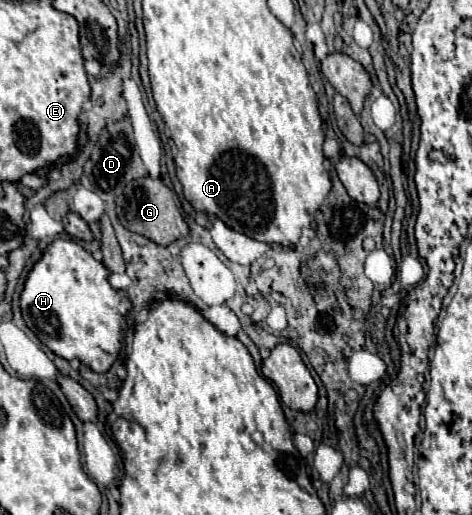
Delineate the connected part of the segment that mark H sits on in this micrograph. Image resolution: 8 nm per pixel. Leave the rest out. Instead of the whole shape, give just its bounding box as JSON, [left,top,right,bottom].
[19,239,129,373]

